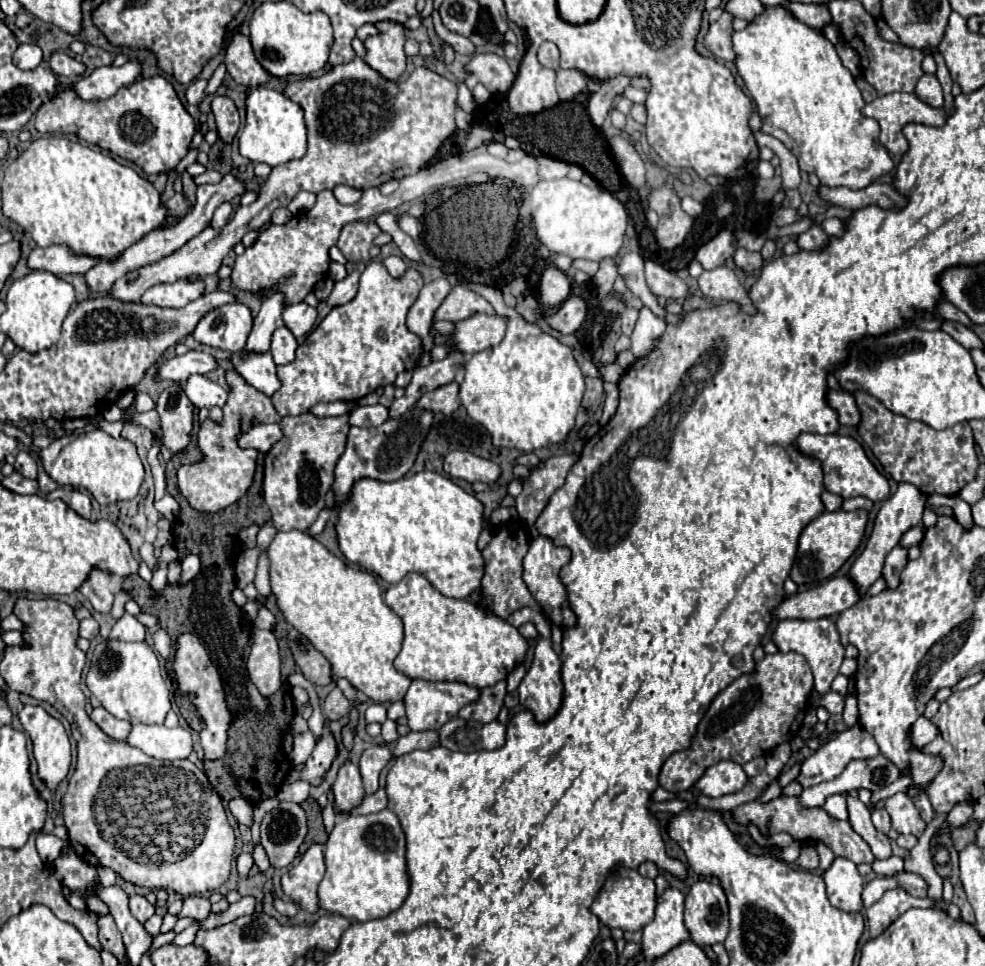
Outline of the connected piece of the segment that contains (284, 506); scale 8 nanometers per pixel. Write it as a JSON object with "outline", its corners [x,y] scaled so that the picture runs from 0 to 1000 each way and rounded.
{"outline":[[[317,428],[303,432],[288,432],[288,452],[276,461],[268,475],[268,517],[276,529],[280,548],[288,543],[288,550],[311,550],[329,527],[329,514],[339,498],[339,481],[349,469],[353,450],[353,432],[329,432],[323,434]]]}

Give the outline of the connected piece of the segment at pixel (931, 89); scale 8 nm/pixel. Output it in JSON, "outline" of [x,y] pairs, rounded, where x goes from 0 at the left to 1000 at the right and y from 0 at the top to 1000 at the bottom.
{"outline":[[[936,78],[932,82],[932,88],[930,88],[930,98],[938,107],[942,107],[946,111],[956,111],[956,107],[958,107],[958,102],[956,102],[956,90],[954,90],[950,78]]]}

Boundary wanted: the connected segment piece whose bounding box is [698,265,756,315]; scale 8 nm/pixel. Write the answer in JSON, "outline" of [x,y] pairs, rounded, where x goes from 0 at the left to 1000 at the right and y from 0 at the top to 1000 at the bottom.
{"outline":[[[737,274],[727,276],[723,281],[715,281],[709,287],[709,297],[717,307],[721,307],[725,312],[733,312],[733,314],[741,314],[743,312],[743,314],[749,314],[751,320],[755,324],[759,324],[759,326],[768,324],[768,318],[761,312],[759,301],[751,295],[751,291],[745,285],[745,281],[739,278]]]}

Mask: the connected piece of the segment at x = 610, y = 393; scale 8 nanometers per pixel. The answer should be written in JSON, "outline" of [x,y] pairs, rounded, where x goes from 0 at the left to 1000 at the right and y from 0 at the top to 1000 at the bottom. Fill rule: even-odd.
{"outline":[[[613,396],[613,403],[615,403],[615,415],[613,415],[613,428],[609,432],[609,440],[615,440],[627,423],[627,399]]]}

